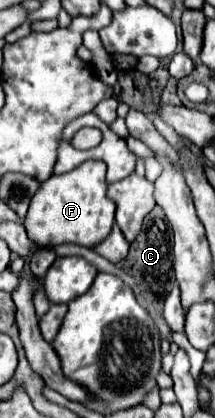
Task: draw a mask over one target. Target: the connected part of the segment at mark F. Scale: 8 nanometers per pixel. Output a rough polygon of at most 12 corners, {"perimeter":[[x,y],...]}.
{"perimeter":[[102,161],[52,175],[22,225],[38,247],[96,247],[114,203]]}

